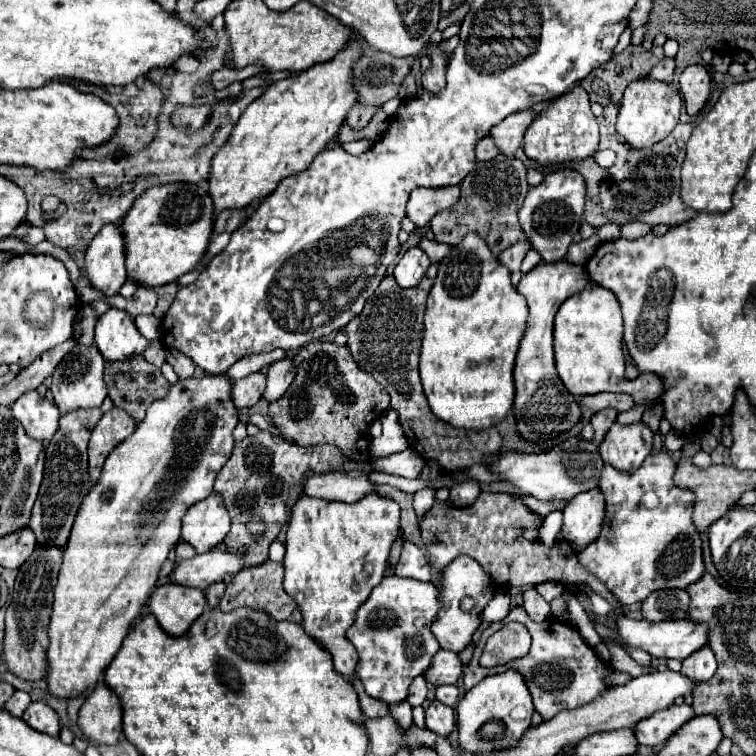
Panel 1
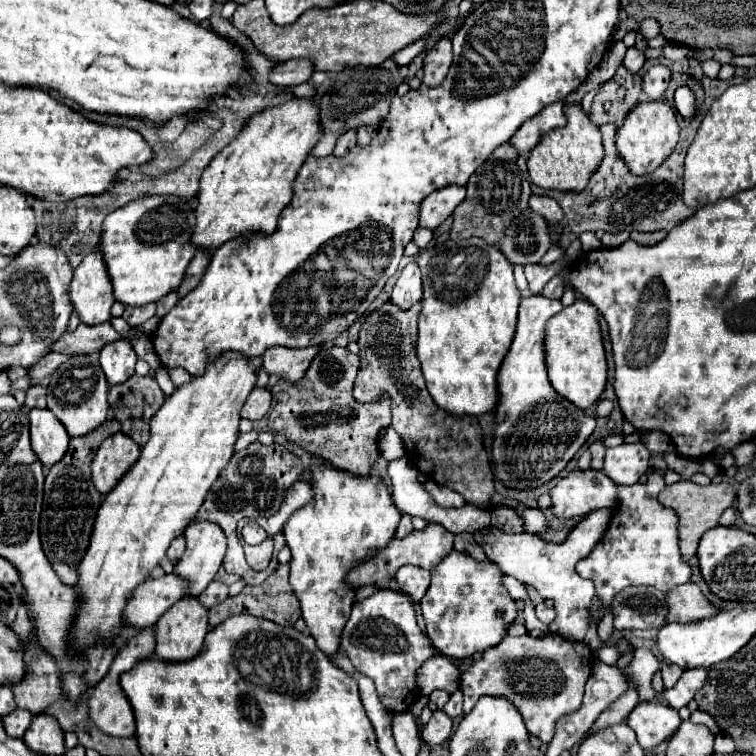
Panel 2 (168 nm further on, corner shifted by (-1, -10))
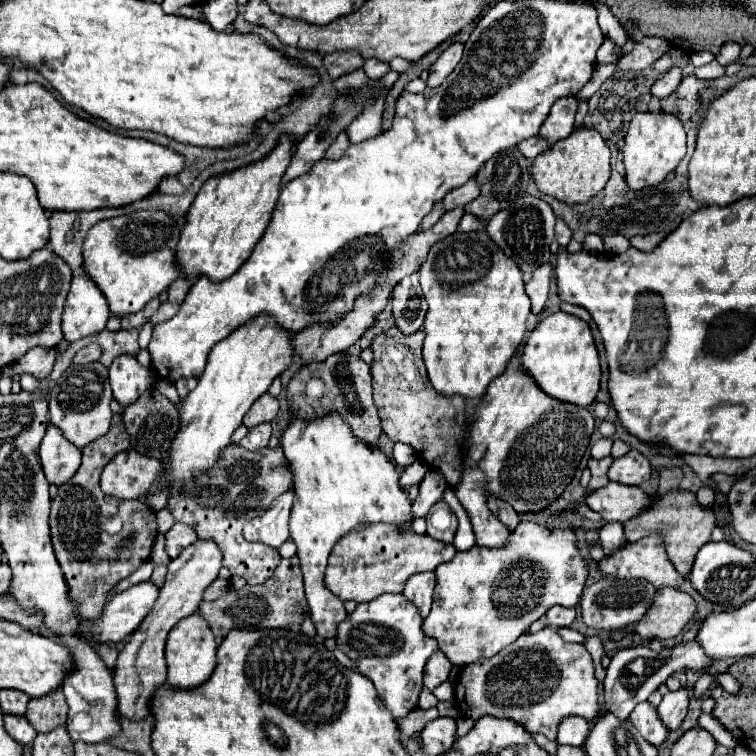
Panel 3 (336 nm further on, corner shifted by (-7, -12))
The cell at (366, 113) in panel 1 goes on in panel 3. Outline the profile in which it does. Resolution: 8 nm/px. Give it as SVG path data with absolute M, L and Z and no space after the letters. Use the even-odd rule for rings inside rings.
M341 132L339 136L337 136L337 140L335 140L335 144L327 150L327 156L325 158L331 158L331 160L337 160L339 156L343 156L345 152L347 152L347 148L351 146L351 142L349 142L349 138L347 138L347 134L345 132Z

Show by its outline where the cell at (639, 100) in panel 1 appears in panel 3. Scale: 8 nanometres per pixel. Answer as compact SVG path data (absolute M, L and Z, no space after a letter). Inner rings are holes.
M639 112L633 116L629 130L623 138L623 164L625 164L625 178L629 188L641 190L645 186L655 186L665 180L669 172L677 168L681 158L685 156L685 130L677 116L669 112Z

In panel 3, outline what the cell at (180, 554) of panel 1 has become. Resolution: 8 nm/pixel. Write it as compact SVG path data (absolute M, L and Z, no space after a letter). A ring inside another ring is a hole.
M175 524L167 534L165 534L167 542L165 542L165 548L167 548L167 554L171 558L179 556L187 546L191 546L195 540L197 540L197 534L193 528L187 528L185 524Z

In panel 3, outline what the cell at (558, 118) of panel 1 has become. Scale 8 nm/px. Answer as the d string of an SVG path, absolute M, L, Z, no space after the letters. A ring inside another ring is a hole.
M579 126L573 132L555 142L547 152L539 154L533 162L533 178L543 194L565 200L567 204L581 204L599 194L609 180L609 146L595 128Z

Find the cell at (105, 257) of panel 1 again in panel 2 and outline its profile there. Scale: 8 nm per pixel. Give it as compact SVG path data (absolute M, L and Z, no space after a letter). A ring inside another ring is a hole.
M99 250L85 256L85 260L73 270L69 298L83 324L95 326L109 320L109 312L115 300L113 286Z

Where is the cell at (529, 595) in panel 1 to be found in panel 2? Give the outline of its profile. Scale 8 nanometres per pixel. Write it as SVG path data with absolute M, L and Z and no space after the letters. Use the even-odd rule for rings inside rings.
M537 604L535 606L535 612L537 612L537 618L545 624L551 624L553 618L555 618L555 608L553 606L547 606L547 604Z

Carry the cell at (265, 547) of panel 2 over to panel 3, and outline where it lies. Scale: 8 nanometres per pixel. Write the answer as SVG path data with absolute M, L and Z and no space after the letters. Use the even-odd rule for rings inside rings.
M287 490L283 496L279 496L279 500L275 500L275 504L271 504L271 508L263 516L257 516L245 524L243 528L245 538L249 542L261 542L271 548L279 548L289 538L287 518L293 500L295 500L293 490Z

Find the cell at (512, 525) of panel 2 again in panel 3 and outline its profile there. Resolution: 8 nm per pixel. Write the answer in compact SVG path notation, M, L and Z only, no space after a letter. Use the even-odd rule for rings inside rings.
M521 522L511 532L507 548L473 546L467 552L457 552L453 560L439 564L435 574L437 586L433 594L433 608L423 622L423 632L439 642L439 650L451 660L451 664L465 666L479 658L491 658L505 646L513 644L521 634L527 632L527 628L539 616L547 612L547 608L555 604L575 606L579 602L587 578L587 566L577 548L577 538L565 522L555 530L535 522ZM497 590L499 590L499 604L493 598Z

